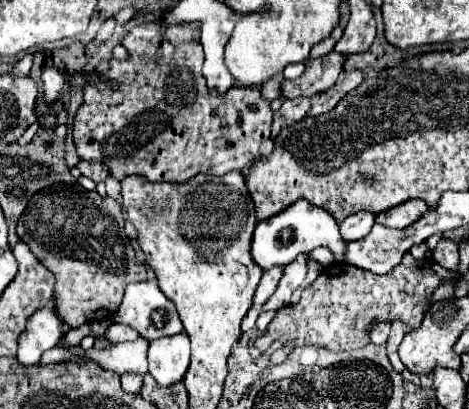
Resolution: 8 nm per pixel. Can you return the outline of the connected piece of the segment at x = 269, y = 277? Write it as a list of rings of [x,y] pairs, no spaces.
[[[271,268],[269,272],[263,272],[263,278],[253,296],[253,304],[265,304],[273,296],[281,276],[283,276],[283,268]]]

